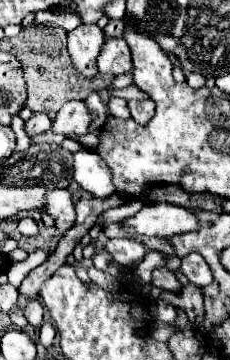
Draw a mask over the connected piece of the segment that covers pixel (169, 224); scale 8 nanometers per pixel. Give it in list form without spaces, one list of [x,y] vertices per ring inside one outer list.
[[[152,202],[144,204],[142,210],[136,216],[128,218],[124,226],[108,224],[104,228],[104,234],[108,238],[126,238],[132,234],[174,236],[194,232],[196,228],[200,228],[200,220],[192,210],[166,202]]]

